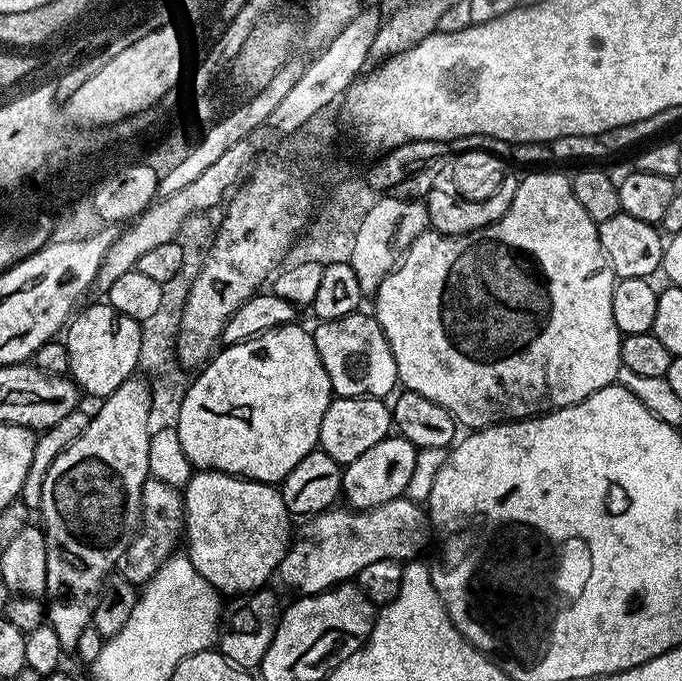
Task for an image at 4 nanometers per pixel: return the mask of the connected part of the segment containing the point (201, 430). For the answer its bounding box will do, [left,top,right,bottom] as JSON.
[176,323,334,485]

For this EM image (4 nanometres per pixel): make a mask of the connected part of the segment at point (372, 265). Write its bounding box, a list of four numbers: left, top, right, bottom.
[350,194,428,293]

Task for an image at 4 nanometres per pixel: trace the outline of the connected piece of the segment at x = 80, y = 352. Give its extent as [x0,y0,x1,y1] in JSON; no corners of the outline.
[66,302,141,398]

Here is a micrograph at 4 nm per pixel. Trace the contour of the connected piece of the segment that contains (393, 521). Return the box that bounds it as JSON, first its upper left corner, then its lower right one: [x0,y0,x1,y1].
[278,498,426,596]

